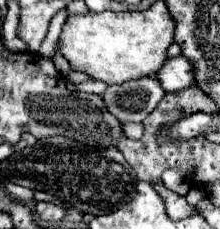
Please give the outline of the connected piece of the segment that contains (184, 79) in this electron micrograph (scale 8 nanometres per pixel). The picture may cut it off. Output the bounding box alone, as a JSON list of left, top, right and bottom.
[153,55,193,91]

